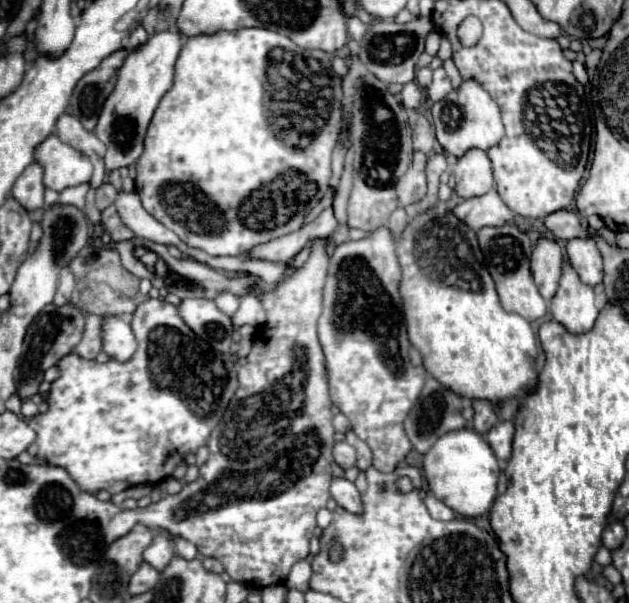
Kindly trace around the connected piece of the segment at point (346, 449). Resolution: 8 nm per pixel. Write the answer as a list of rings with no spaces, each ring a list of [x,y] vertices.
[[[337,442],[337,444],[333,446],[333,460],[335,460],[343,470],[355,466],[355,448],[353,448],[351,444],[347,444],[347,442]]]

